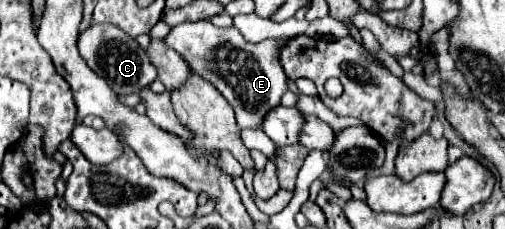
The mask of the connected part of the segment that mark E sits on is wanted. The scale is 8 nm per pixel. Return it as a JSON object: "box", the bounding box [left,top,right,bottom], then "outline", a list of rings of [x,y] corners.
{"box":[165,21,287,129],"outline":[[[209,21],[179,23],[165,37],[165,43],[175,49],[203,79],[211,81],[235,111],[239,129],[261,129],[263,117],[281,105],[287,87],[287,75],[279,65],[277,41],[267,39],[261,43],[249,43],[235,29],[219,29]]]}

